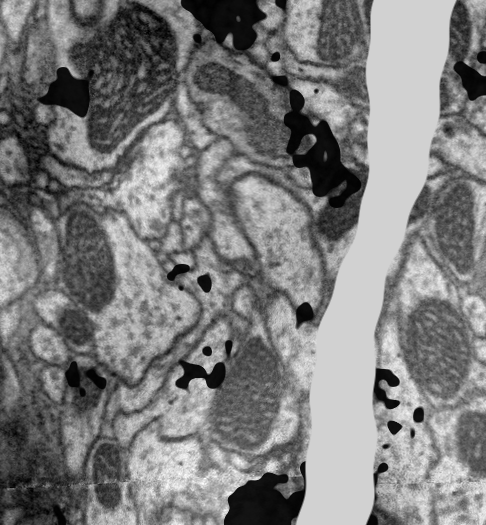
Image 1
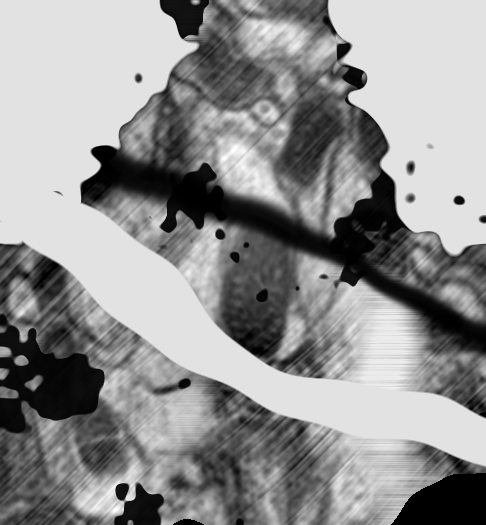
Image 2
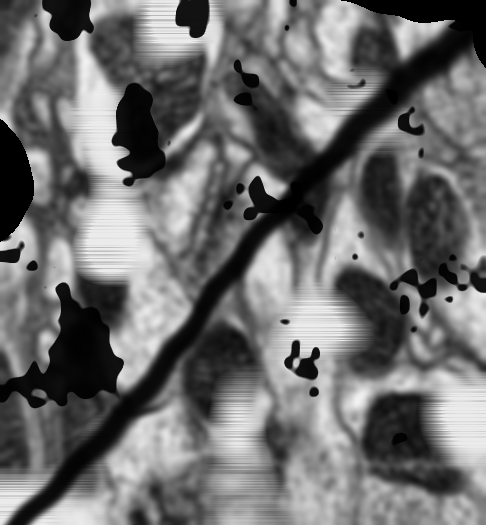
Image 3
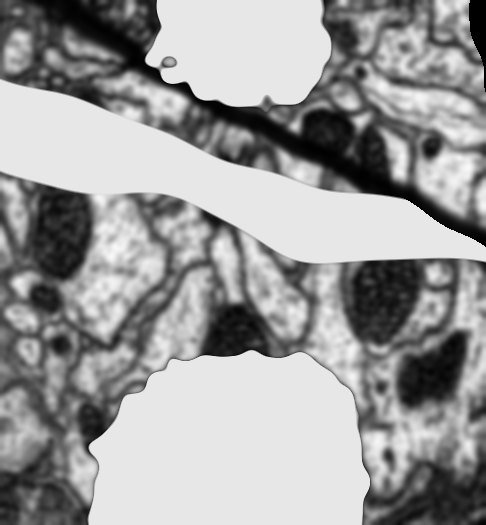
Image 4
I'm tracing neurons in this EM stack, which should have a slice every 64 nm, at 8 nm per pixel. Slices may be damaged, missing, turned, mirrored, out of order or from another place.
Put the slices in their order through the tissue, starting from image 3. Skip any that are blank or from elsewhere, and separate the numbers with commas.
3, 2, 1, 4

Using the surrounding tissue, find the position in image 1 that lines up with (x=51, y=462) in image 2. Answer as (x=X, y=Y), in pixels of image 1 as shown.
(x=74, y=493)

